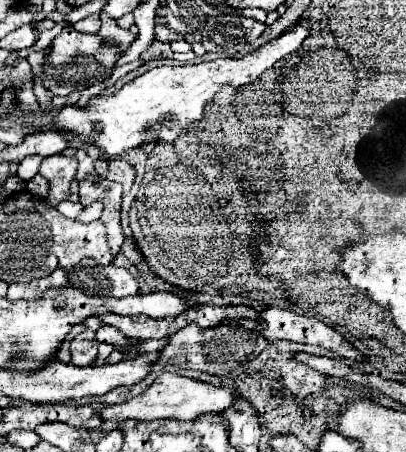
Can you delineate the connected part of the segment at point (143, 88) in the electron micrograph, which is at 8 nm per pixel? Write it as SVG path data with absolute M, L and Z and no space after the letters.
M299 22L279 38L263 44L259 50L245 58L217 58L211 62L191 64L191 66L159 66L151 68L131 84L123 86L113 96L95 96L87 108L65 106L53 116L57 128L67 128L79 132L87 142L99 146L107 156L117 156L123 150L143 146L147 142L165 140L173 142L187 124L199 120L207 100L213 100L221 86L231 86L239 90L255 82L265 70L269 70L279 58L295 52L309 34L309 22Z

